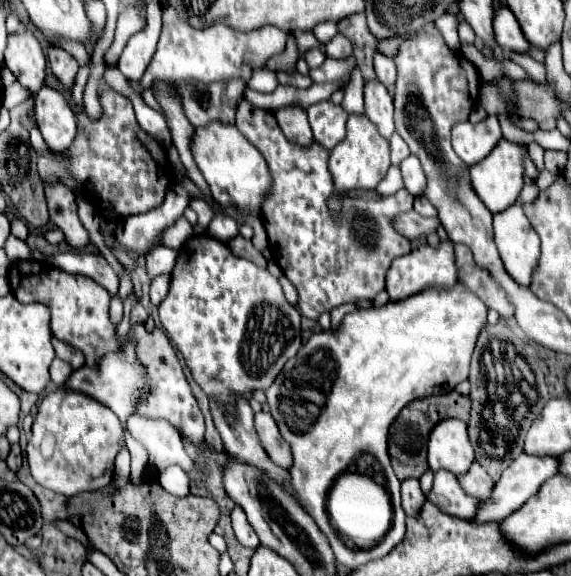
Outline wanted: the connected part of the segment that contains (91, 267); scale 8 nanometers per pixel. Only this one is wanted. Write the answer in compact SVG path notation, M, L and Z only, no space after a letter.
M83 251L59 253L57 267L71 275L85 275L93 279L95 283L105 287L111 297L115 297L119 291L119 277L109 267L109 263L97 253L83 253Z

